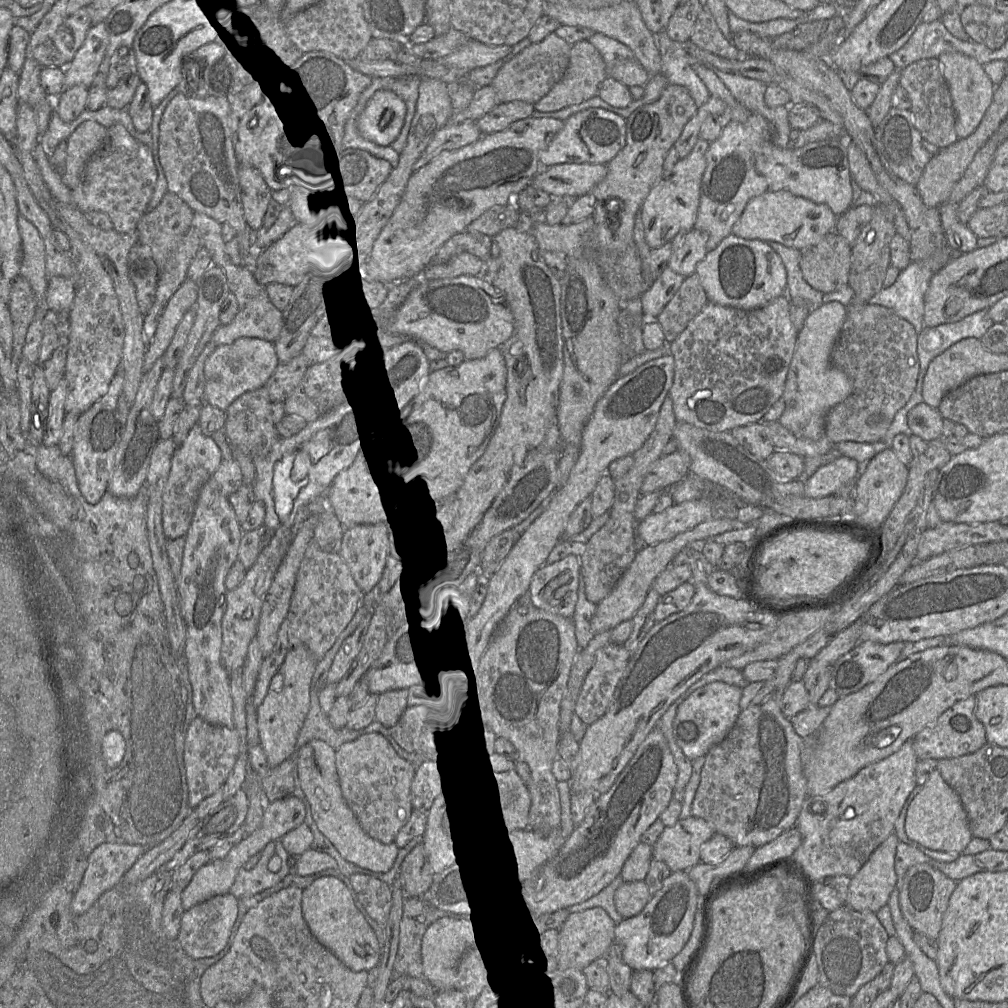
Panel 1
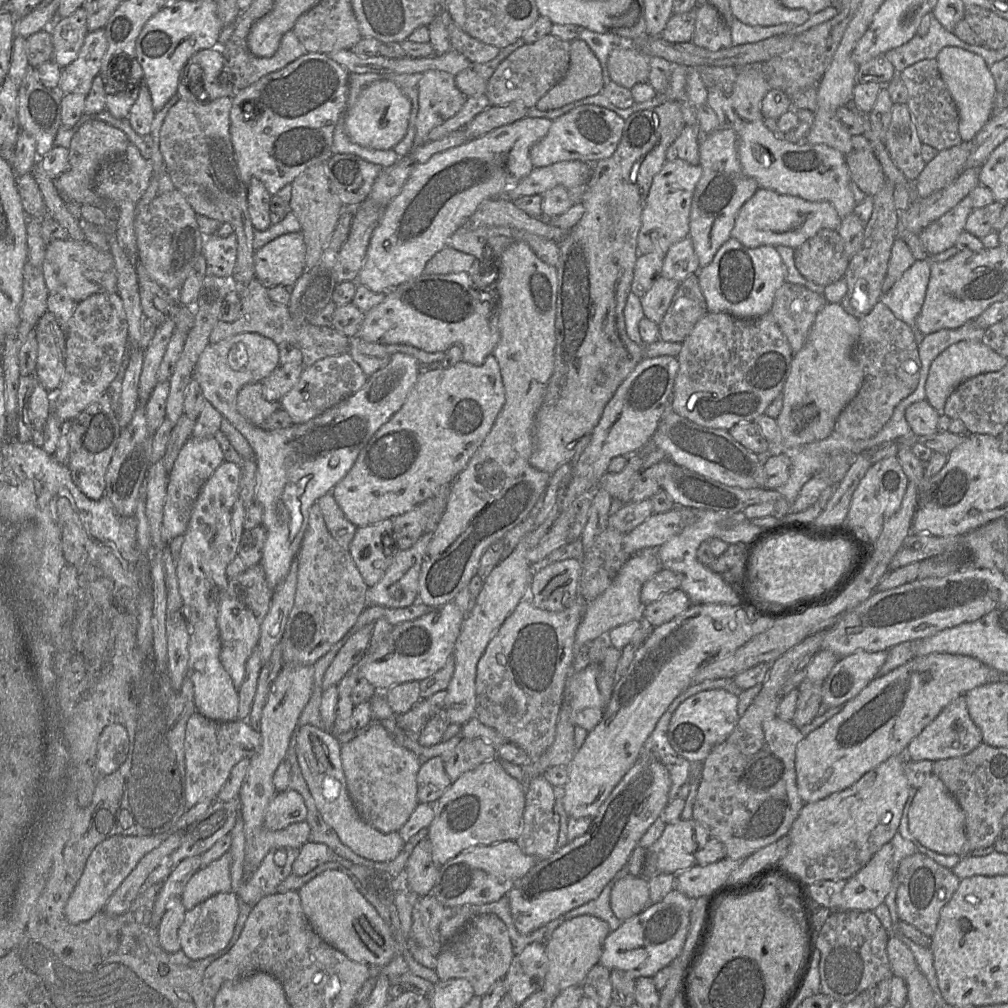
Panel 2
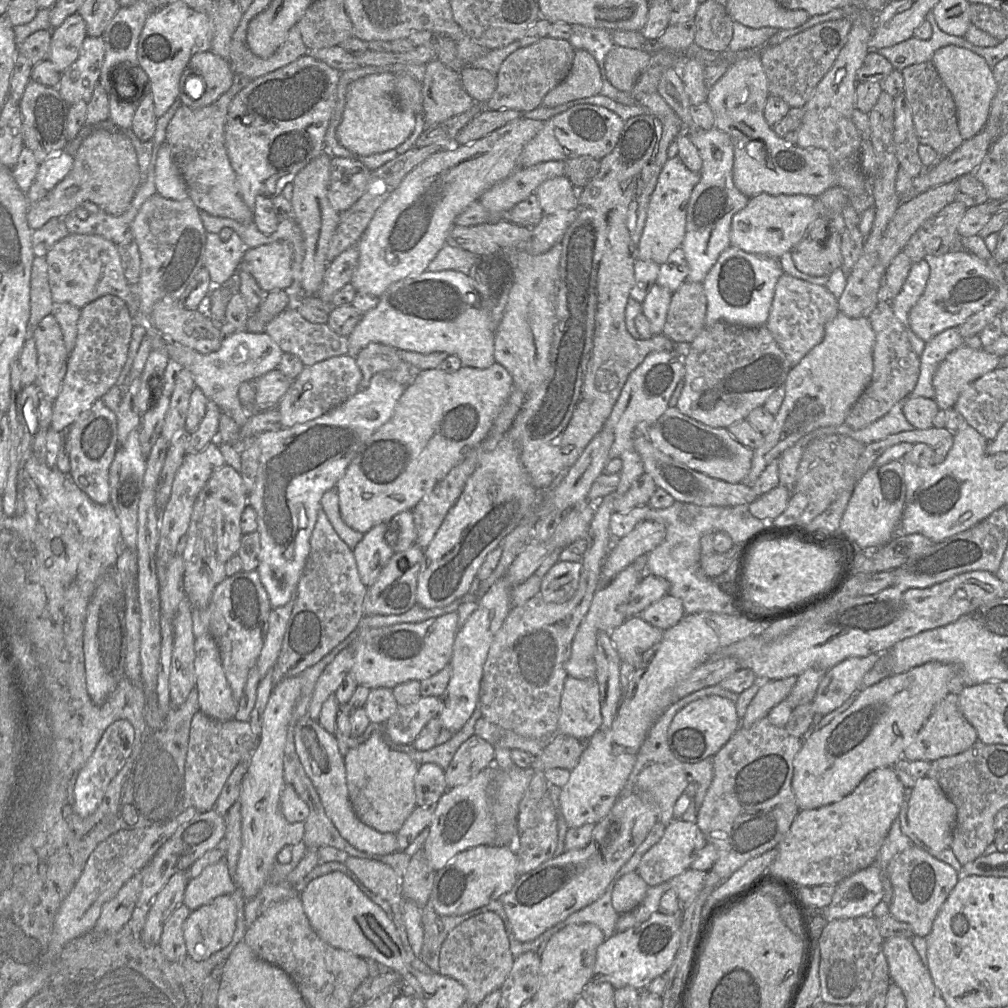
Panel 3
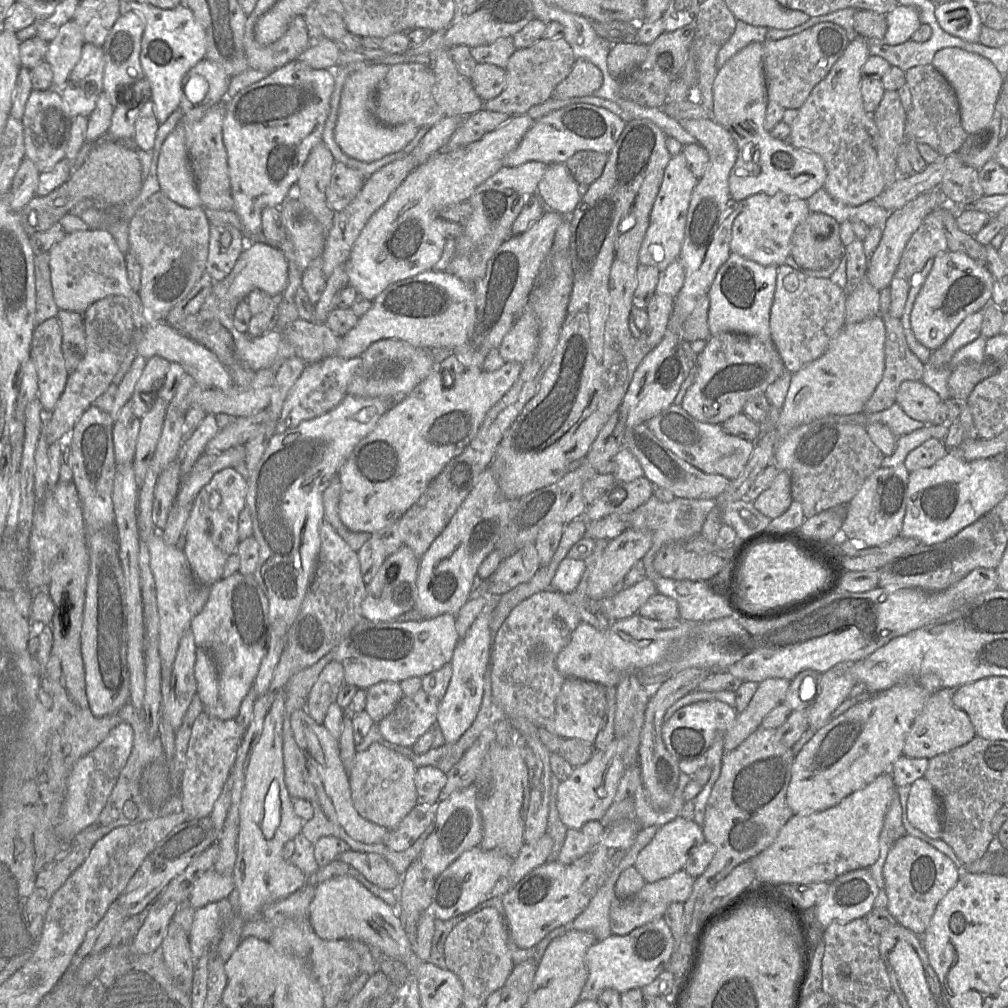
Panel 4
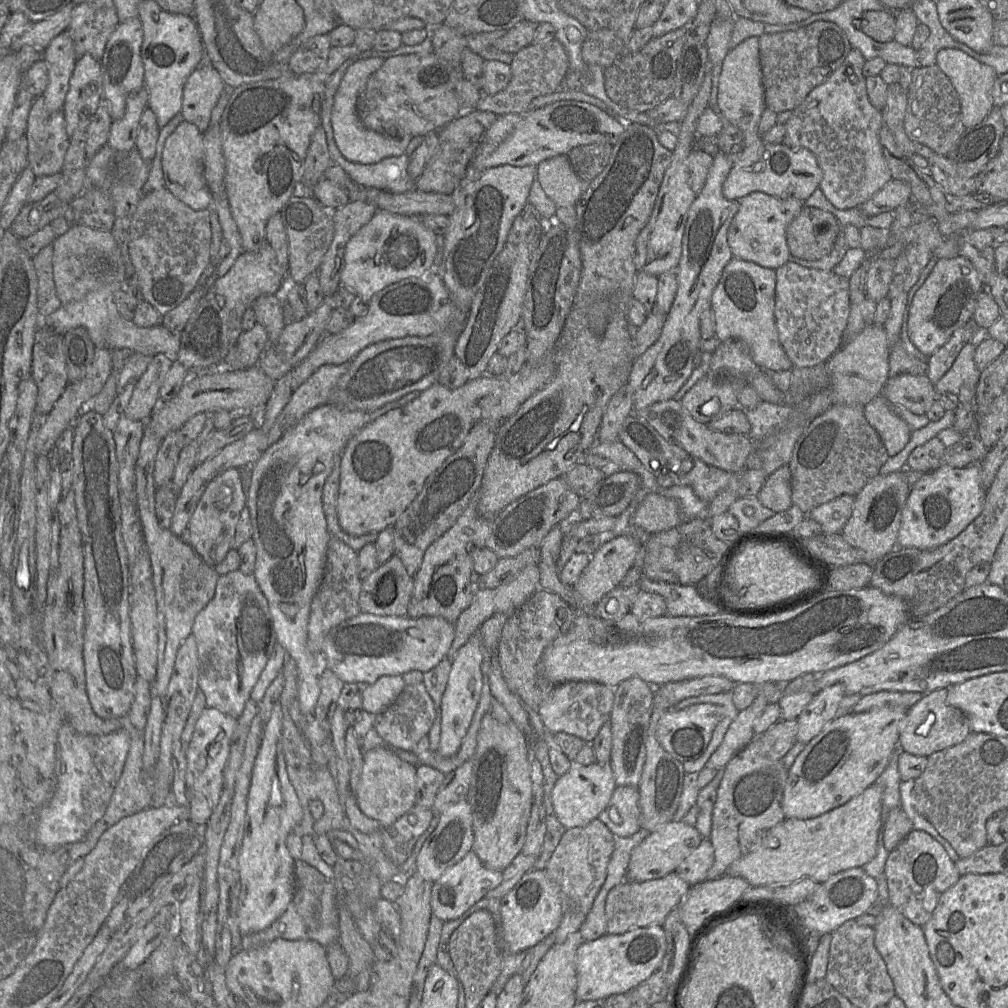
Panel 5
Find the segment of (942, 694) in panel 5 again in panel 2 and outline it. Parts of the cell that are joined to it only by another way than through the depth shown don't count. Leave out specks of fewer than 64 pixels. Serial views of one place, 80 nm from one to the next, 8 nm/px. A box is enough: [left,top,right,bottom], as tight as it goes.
[904,695,982,762]

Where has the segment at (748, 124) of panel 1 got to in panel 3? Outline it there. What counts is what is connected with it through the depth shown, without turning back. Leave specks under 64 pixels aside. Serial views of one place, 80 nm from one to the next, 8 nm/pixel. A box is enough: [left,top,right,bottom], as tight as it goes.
[681,126,750,283]

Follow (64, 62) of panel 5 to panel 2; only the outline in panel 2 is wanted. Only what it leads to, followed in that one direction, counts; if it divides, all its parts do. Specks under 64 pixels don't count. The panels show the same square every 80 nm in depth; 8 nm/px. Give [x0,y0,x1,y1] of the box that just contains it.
[51,7,87,68]

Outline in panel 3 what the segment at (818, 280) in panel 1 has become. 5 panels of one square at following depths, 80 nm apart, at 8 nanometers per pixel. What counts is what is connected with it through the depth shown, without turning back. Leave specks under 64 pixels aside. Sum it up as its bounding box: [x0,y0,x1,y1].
[791,217,843,276]

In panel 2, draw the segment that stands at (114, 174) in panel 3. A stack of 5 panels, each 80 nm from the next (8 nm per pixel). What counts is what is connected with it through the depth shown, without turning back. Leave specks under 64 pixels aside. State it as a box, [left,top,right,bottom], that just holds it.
[54,120,130,221]

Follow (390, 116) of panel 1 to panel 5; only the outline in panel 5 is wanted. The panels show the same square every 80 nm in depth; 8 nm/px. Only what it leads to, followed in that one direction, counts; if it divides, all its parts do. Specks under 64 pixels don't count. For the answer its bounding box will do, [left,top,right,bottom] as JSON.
[331,57,413,164]

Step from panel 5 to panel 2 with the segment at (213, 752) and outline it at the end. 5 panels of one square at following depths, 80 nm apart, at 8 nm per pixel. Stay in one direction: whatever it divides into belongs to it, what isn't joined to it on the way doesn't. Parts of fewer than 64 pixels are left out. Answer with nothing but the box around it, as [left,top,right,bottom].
[184,712,261,810]

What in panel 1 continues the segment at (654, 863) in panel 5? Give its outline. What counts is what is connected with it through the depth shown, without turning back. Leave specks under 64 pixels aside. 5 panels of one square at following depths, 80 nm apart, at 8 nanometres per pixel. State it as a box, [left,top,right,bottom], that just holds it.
[652,816,715,872]

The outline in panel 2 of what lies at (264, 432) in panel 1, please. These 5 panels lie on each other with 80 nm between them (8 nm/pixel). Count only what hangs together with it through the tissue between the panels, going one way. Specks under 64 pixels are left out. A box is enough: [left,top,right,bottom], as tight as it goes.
[236,382,282,427]

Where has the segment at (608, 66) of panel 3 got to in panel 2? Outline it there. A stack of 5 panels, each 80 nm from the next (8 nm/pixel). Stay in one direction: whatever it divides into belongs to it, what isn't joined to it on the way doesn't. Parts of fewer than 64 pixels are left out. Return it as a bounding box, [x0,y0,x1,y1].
[607,46,649,90]

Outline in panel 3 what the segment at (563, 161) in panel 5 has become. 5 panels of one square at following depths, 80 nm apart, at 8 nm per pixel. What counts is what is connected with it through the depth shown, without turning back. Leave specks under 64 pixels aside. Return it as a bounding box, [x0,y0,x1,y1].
[534,176,577,214]

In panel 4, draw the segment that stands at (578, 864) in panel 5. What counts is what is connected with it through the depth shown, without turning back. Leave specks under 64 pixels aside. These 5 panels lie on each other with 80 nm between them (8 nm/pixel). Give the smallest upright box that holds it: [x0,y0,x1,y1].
[557,820,606,864]

